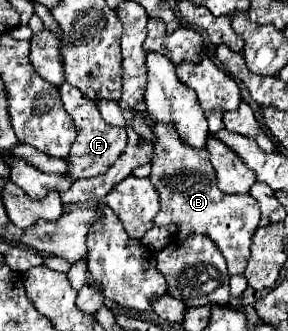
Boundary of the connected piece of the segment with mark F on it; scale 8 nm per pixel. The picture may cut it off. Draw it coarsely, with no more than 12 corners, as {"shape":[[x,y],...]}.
{"shape":[[69,83],[59,87],[77,139],[71,181],[103,175],[127,145],[97,105]]}

